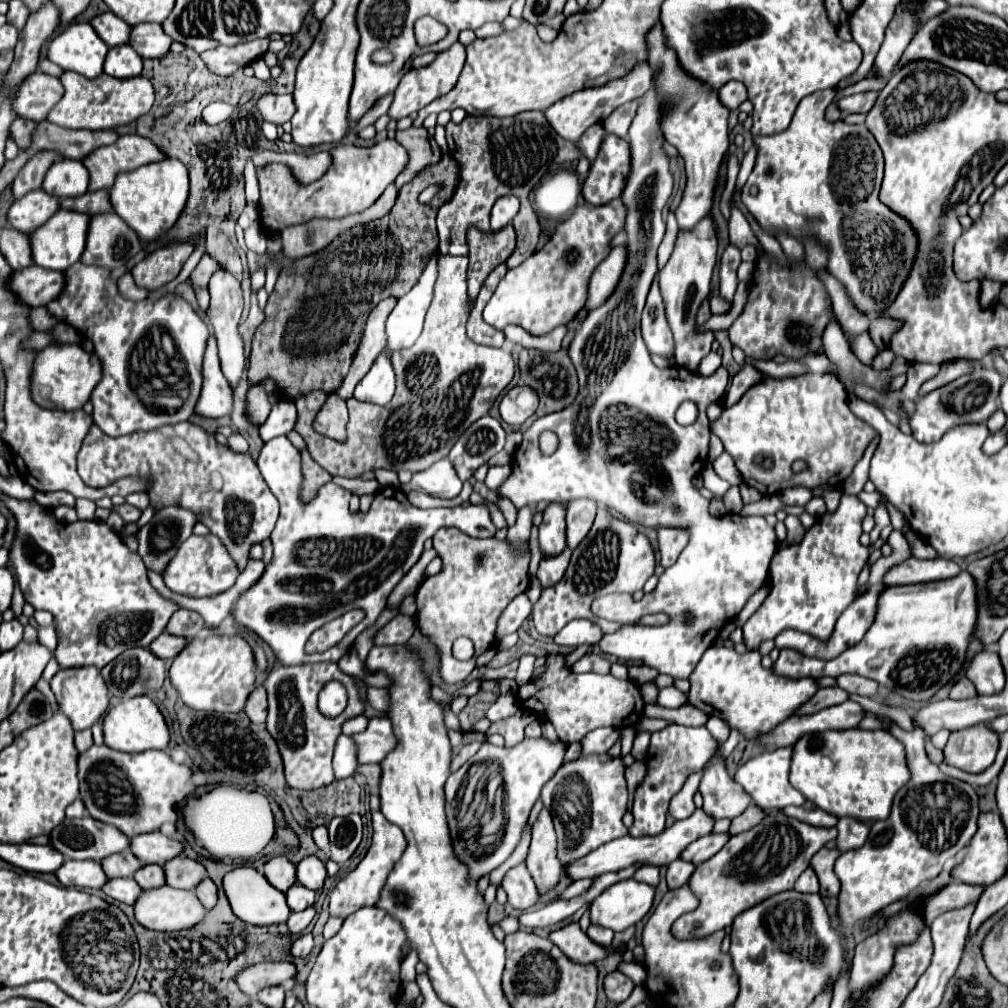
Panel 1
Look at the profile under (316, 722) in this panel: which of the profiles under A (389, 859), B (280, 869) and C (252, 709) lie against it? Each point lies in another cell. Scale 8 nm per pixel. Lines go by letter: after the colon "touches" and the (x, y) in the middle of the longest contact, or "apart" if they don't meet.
A: apart
B: apart
C: touches (267, 701)

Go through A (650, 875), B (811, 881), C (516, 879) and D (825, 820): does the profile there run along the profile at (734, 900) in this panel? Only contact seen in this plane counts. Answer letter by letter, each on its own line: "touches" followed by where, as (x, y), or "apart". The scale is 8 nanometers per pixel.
A: apart
B: touches (799, 876)
C: apart
D: touches (806, 822)

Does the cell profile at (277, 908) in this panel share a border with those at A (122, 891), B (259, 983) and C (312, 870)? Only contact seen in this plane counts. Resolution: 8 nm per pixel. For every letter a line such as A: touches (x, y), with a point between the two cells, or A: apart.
A: apart
B: apart
C: apart

